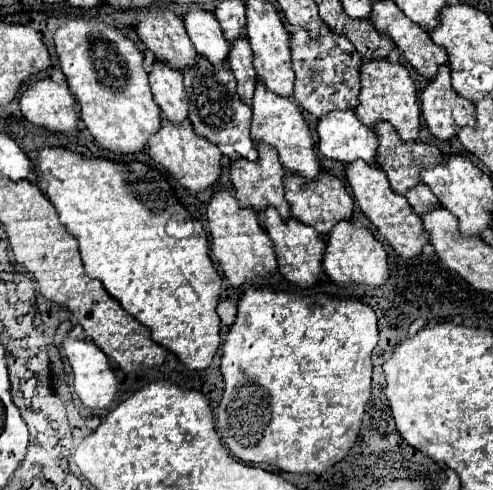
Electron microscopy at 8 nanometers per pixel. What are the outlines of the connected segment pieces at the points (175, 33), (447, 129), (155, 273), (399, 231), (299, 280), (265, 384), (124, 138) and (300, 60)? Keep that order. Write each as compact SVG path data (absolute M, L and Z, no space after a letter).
M157 4L145 8L137 26L137 36L145 48L155 54L155 60L165 62L175 70L185 70L197 64L197 50L193 48L183 20Z
M441 66L437 70L437 78L423 90L421 112L429 132L439 140L453 140L457 130L475 126L475 106L455 94L447 66Z
M43 148L39 152L37 158L37 174L41 180L47 182L47 198L51 200L51 204L55 206L59 220L67 226L67 232L71 232L77 240L79 240L79 250L81 250L81 258L85 264L85 272L91 278L97 278L103 282L105 290L119 300L119 304L131 314L135 316L143 326L147 326L151 330L153 342L157 342L159 346L167 348L169 352L173 352L189 370L205 370L211 366L211 360L215 356L215 352L219 350L221 344L221 320L217 314L217 304L221 298L221 276L217 274L217 270L213 268L213 262L209 258L209 244L207 244L207 236L205 230L201 226L198 219L193 218L188 210L185 210L179 200L173 194L173 188L169 186L169 182L153 168L141 164L141 162L111 162L111 160L103 160L103 158L83 158L81 154L75 154L67 148Z
M353 162L345 170L347 182L351 186L353 198L357 200L361 212L375 224L377 232L393 246L393 250L401 258L413 258L423 252L423 246L429 244L429 236L423 230L423 222L419 216L415 216L413 208L409 206L405 196L399 196L391 190L387 176L377 166L367 166L367 162Z
M267 208L265 212L259 214L259 218L263 222L265 232L269 234L269 238L275 244L279 272L285 276L285 280L293 286L299 286L299 288L313 288L323 272L323 266L321 266L323 256L325 256L323 238L315 232L315 228L309 228L309 226L297 222L295 218L289 218L287 222L283 222L275 208Z
M247 288L239 300L237 320L231 326L231 330L227 332L225 344L223 344L221 374L225 380L225 392L223 392L223 400L219 402L219 408L217 408L217 428L219 428L221 440L227 444L227 448L231 450L231 454L235 458L239 458L243 462L253 462L253 464L271 464L283 472L323 474L325 470L333 468L357 444L365 404L371 398L371 372L373 372L371 352L377 346L377 340L379 340L377 316L371 306L365 306L357 298L349 298L349 300L331 300L329 296L303 298L303 296L287 294L287 292L273 292L271 288Z
M63 18L59 30L55 32L55 50L59 62L63 64L63 74L71 94L81 106L81 120L97 144L115 154L135 154L147 150L149 138L161 128L161 110L153 100L147 72L143 68L143 54L135 48L135 44L117 28L111 28L103 22L87 18Z
M297 30L291 34L291 54L295 70L293 98L303 110L315 118L323 118L333 110L355 110L359 106L361 56L347 38L329 32L319 36L319 40L311 40L307 30Z

